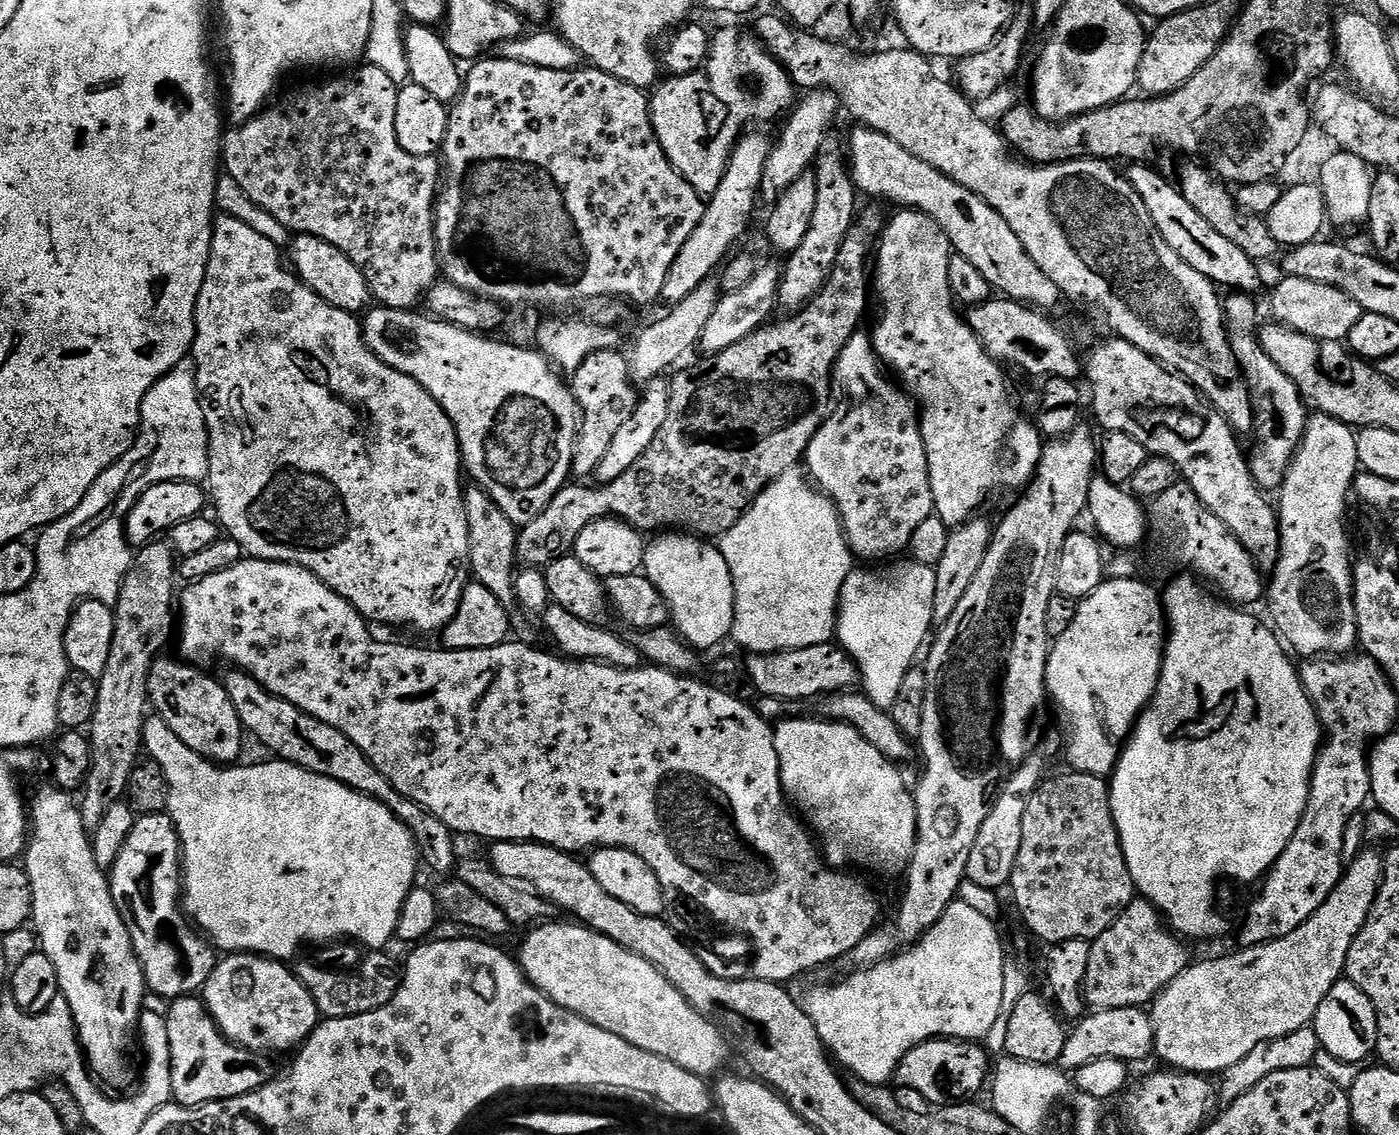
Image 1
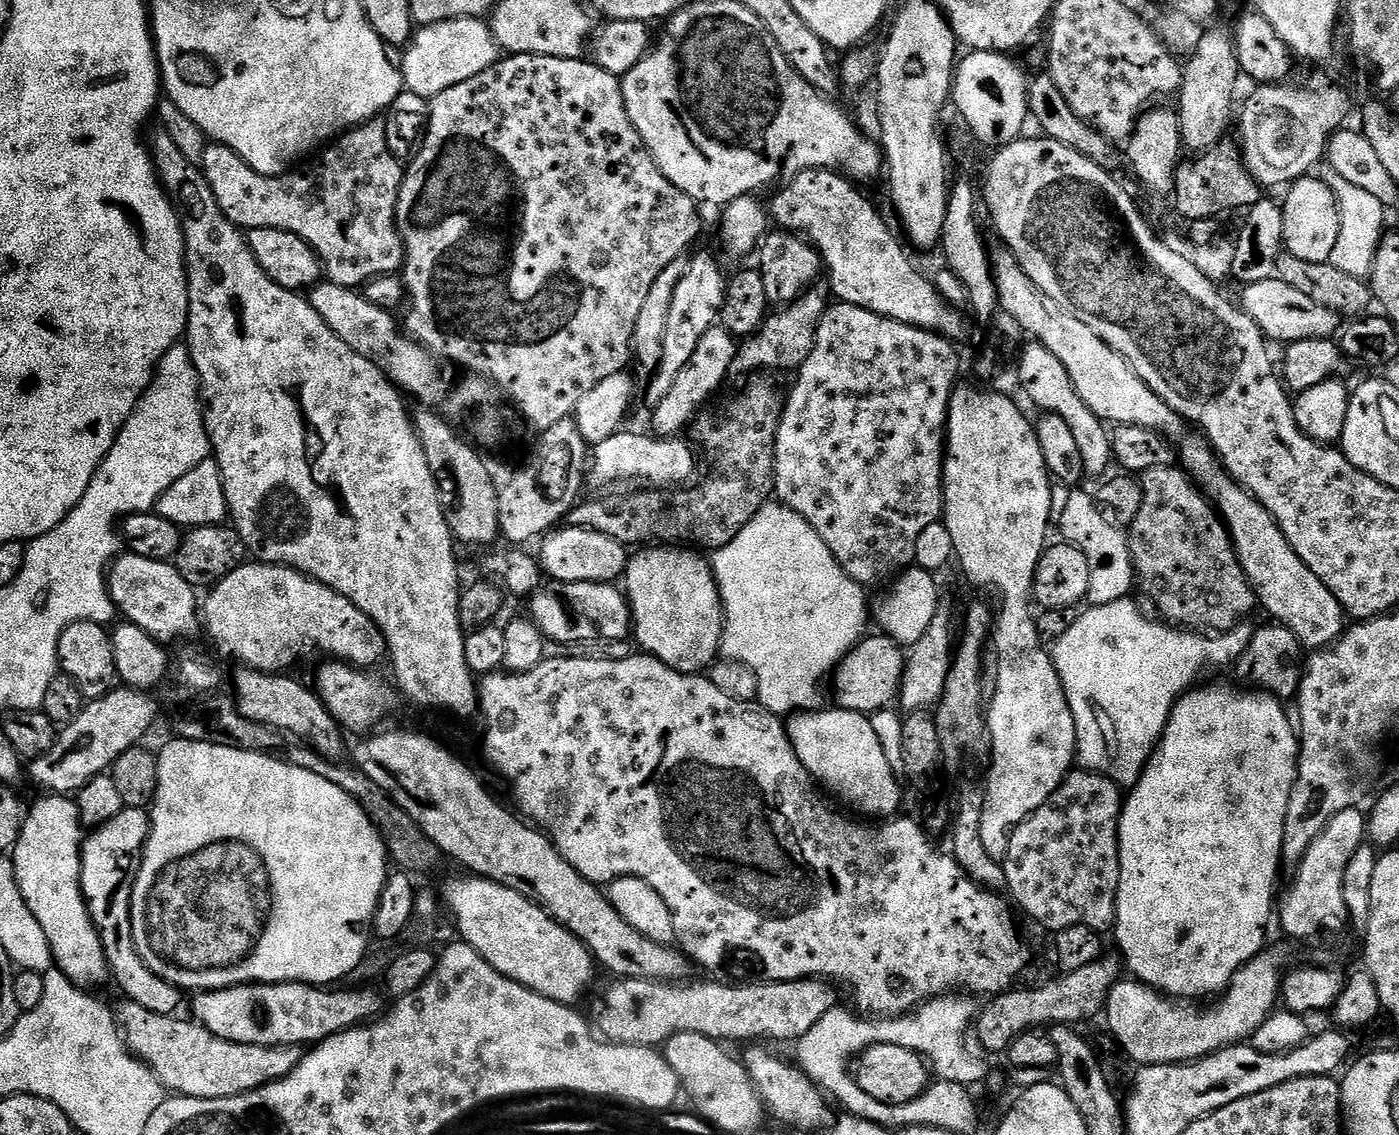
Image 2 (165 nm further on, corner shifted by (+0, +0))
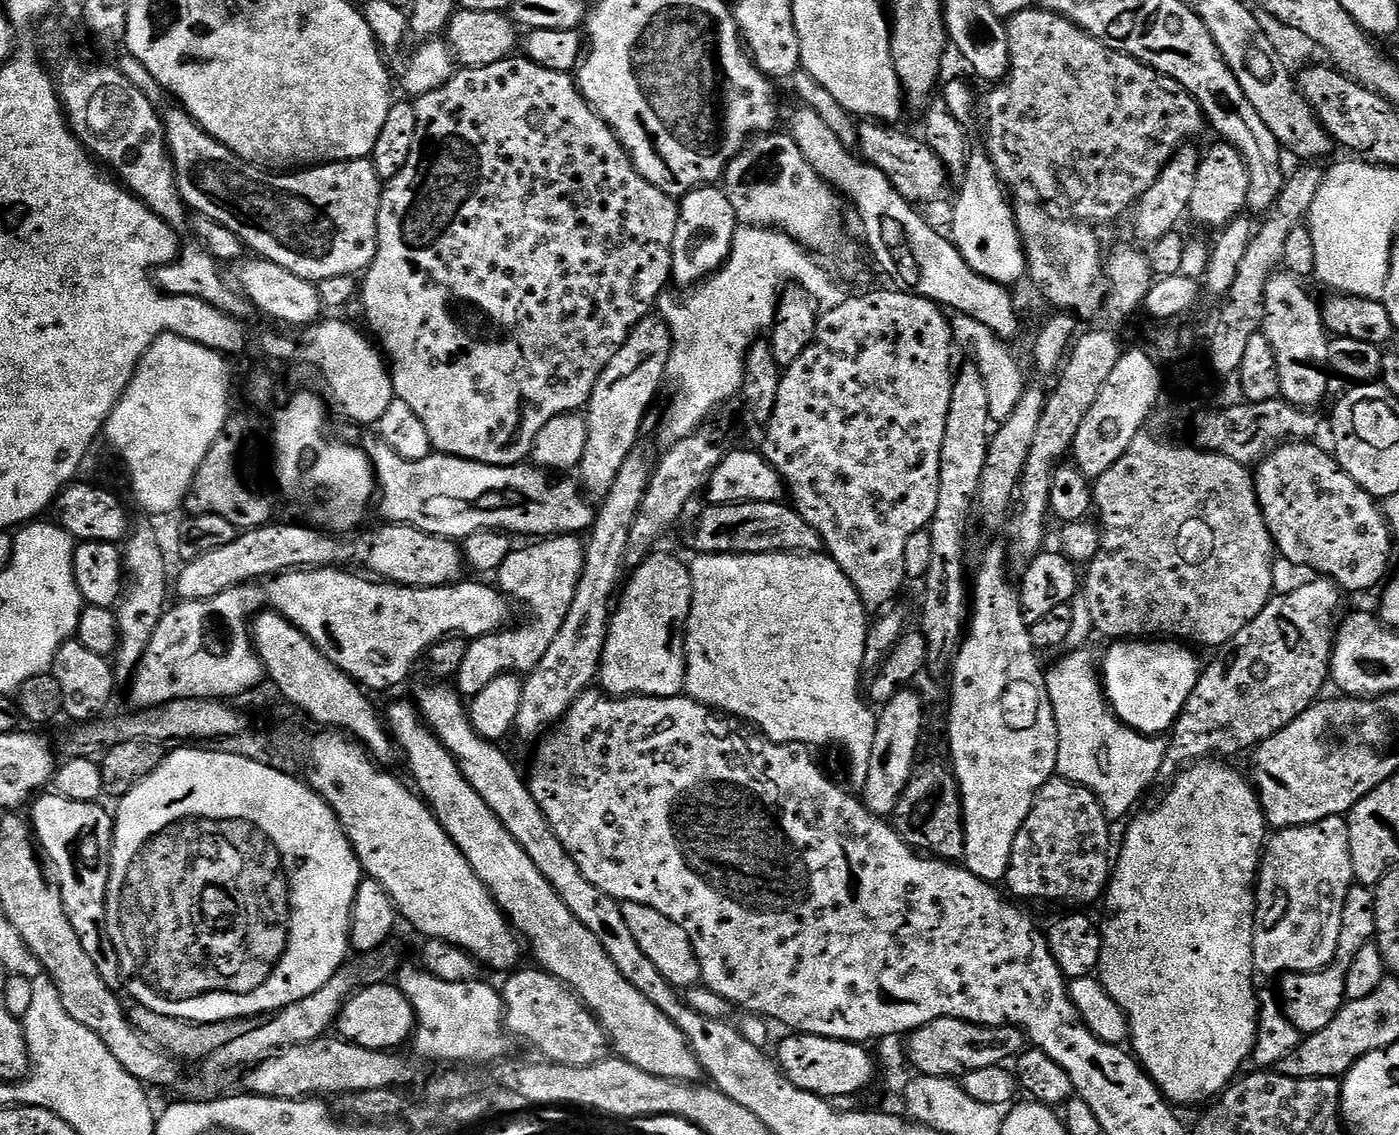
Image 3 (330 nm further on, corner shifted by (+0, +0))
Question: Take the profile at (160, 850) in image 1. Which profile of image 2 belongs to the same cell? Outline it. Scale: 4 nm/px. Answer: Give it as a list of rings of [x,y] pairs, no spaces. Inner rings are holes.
[[[128,807],[110,818],[110,822],[93,827],[89,831],[92,833],[89,836],[87,833],[79,846],[80,893],[88,907],[88,917],[100,933],[111,975],[114,980],[116,976],[116,984],[124,991],[123,995],[138,1006],[146,1006],[146,1010],[167,1016],[177,1011],[181,989],[157,978],[156,973],[140,961],[132,944],[132,889],[129,873],[133,871],[134,858],[141,855],[144,843],[148,840],[149,827],[150,816],[145,809]]]

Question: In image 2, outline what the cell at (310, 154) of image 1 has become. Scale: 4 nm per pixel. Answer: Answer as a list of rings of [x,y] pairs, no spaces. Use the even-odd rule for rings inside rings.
[[[383,119],[367,120],[364,124],[360,124],[358,127],[345,132],[343,136],[331,141],[331,143],[323,149],[323,152],[324,157],[322,157],[321,160],[313,159],[311,161],[313,164],[310,165],[305,172],[289,170],[282,176],[263,176],[255,172],[242,157],[238,154],[234,154],[234,150],[230,150],[225,144],[212,142],[205,147],[202,171],[204,177],[208,180],[210,190],[214,190],[214,198],[218,202],[222,214],[226,214],[226,218],[230,223],[235,224],[236,227],[241,230],[270,227],[274,230],[293,232],[298,238],[304,239],[316,252],[320,263],[323,265],[323,271],[331,283],[342,286],[343,288],[356,290],[368,284],[369,281],[375,280],[376,277],[391,276],[399,273],[404,267],[404,240],[400,237],[400,231],[396,228],[396,199],[398,198],[400,187],[404,181],[405,165],[392,155],[390,146],[386,142],[386,126],[384,125]]]

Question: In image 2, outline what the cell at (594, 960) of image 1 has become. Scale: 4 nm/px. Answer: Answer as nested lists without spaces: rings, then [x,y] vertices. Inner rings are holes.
[[[467,879],[446,881],[444,896],[442,892],[447,911],[456,919],[459,939],[478,950],[498,974],[560,1004],[575,1005],[592,980],[594,961],[587,946],[522,894],[493,880]]]

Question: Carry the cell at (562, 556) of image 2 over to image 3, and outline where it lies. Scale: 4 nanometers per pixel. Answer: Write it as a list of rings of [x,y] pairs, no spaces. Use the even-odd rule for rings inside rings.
[[[579,535],[550,536],[529,544],[532,544],[529,548],[509,551],[498,569],[498,588],[513,601],[521,600],[532,611],[536,621],[524,624],[513,632],[501,630],[488,636],[478,636],[469,643],[466,659],[454,677],[465,697],[477,696],[483,688],[490,686],[495,676],[530,673],[542,662],[546,650],[550,649],[550,644],[566,621],[578,589],[579,576],[583,572],[585,541]]]

